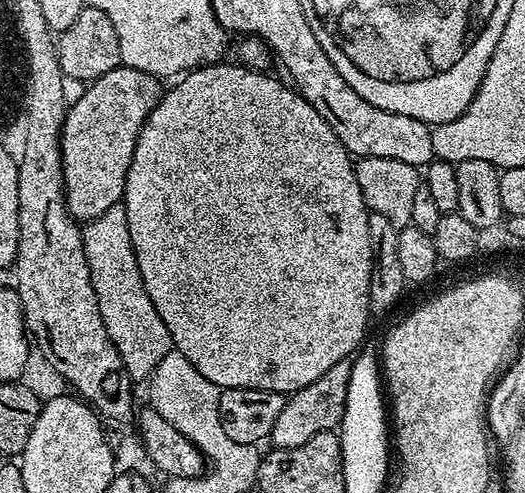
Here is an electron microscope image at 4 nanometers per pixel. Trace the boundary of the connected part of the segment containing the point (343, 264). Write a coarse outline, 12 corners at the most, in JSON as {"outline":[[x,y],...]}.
{"outline":[[187,72],[121,205],[172,348],[294,393],[364,346],[355,163],[294,86]]}

